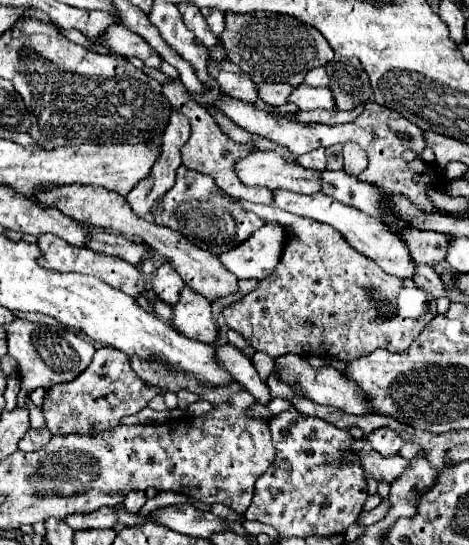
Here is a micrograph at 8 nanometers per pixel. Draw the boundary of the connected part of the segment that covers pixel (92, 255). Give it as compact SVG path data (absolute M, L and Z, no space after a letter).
M42 234L38 236L38 246L40 246L40 266L48 268L48 270L56 270L56 272L80 272L80 274L92 274L96 278L100 278L102 282L138 298L144 290L144 276L140 278L140 272L128 264L126 260L118 258L118 256L108 256L108 254L100 254L94 252L90 248L78 248L72 244L66 244L64 240L52 236L52 234Z

